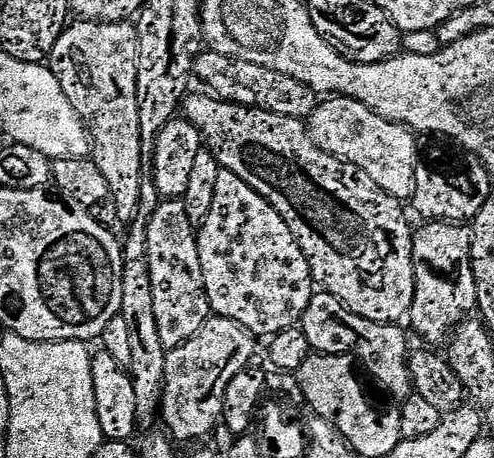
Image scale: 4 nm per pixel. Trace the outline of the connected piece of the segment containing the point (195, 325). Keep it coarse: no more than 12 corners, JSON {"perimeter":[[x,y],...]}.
{"perimeter":[[183,198],[161,201],[146,241],[167,349],[213,314],[197,228]]}

